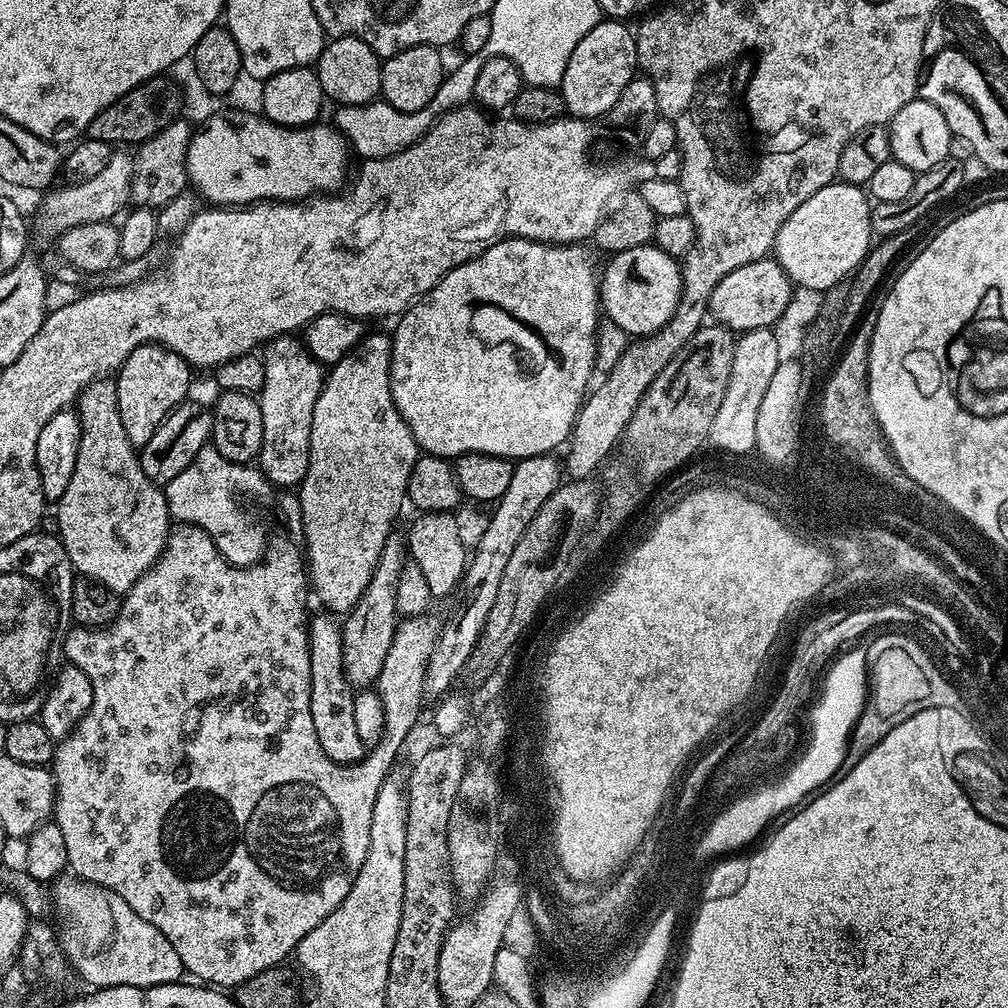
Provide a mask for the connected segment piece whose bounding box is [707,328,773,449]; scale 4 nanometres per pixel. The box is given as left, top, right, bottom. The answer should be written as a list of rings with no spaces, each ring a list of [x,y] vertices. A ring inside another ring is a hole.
[[[759,328],[743,333],[737,339],[734,366],[730,366],[730,386],[726,386],[726,398],[722,398],[722,406],[718,406],[718,415],[714,418],[714,426],[710,426],[707,442],[729,449],[744,449],[754,440],[755,414],[772,376],[772,333],[772,328]]]

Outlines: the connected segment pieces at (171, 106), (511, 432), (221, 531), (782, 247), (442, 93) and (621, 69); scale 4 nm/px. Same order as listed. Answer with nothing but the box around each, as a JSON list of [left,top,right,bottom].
[[86,75,184,146],[390,238,602,462],[164,444,268,567],[774,182,874,293],[332,50,487,160],[558,18,637,122]]

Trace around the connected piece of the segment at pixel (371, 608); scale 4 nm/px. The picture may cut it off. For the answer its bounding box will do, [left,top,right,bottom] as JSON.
[342,534,406,690]

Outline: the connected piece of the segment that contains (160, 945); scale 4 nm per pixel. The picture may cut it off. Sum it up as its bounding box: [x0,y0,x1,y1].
[54,874,185,989]

